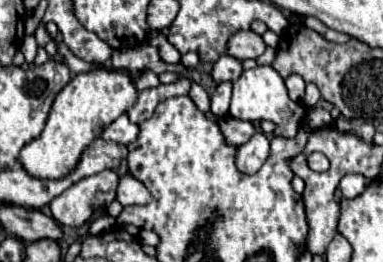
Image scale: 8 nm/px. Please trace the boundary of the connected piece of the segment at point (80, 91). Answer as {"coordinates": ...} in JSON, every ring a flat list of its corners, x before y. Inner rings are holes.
{"coordinates":[[94,68,88,74,76,74,56,96,48,114,46,126,36,140,30,140,20,150,20,164,32,178,58,180,72,172,94,138,102,134,120,114,128,112,136,102,138,92,134,82,124,72,112,72,106,68]]}

